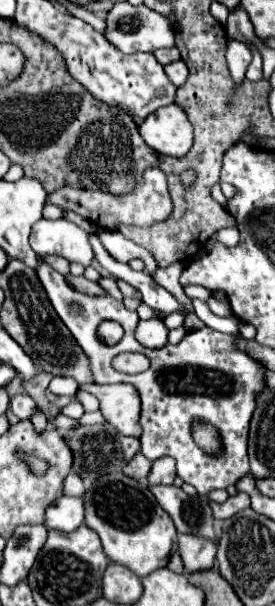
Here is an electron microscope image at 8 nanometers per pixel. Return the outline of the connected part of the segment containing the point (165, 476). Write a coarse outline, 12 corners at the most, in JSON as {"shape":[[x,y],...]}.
{"shape":[[160,457],[152,463],[146,483],[170,485],[176,477],[176,461]]}

